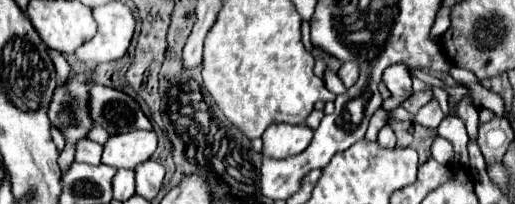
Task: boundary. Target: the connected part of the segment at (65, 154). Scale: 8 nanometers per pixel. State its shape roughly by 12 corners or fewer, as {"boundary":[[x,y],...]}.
{"boundary":[[71,74],[55,88],[49,122],[61,130],[61,172],[93,128],[89,82]]}

